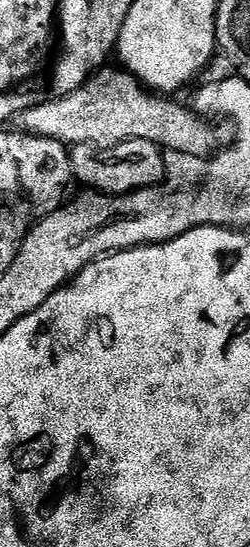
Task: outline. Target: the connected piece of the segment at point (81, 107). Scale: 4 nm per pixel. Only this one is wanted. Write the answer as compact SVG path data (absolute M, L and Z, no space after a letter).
M111 67L100 68L68 96L27 108L17 118L18 131L59 140L68 146L90 144L102 149L112 148L126 140L144 140L153 142L161 150L194 156L214 156L232 143L233 132L226 123L196 116L190 107L182 108L171 101L174 99L152 94L130 72Z

